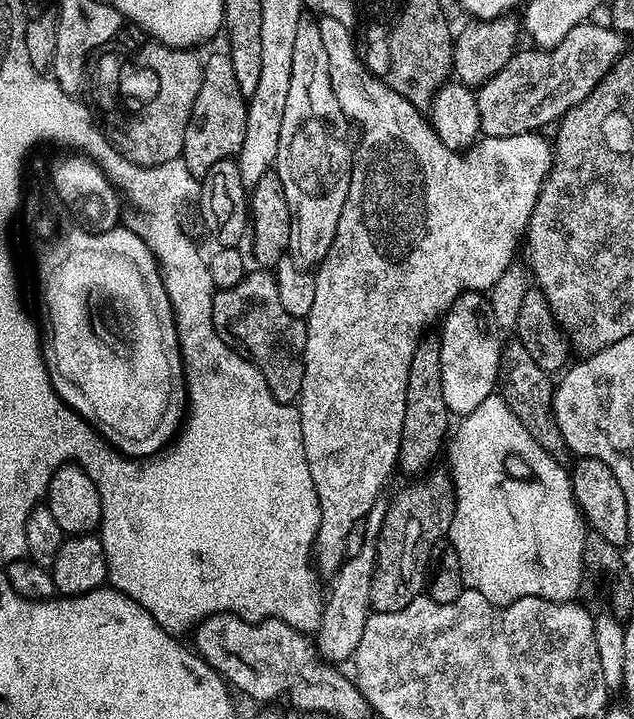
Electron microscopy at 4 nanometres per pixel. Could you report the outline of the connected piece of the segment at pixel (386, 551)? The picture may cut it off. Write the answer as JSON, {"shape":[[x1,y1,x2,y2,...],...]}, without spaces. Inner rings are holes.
{"shape":[[444,470,436,471,429,471,420,478,425,480,420,480,417,484,402,489,396,497,391,497,376,543,373,609,388,610,393,605,396,608,410,606,410,602,414,602,425,591,430,550,434,550,437,542,447,537,456,509,456,492,452,488,451,475],[392,588,396,588,396,596,392,593]]}

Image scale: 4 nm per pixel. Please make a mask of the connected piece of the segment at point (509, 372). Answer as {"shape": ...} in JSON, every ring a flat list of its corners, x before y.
{"shape":[[520,341,510,342,501,351,501,374,498,384,500,395,510,406,510,410,517,415,522,426,530,432,530,436,551,456,559,460,563,459,568,451,553,416,553,394,555,392,553,379,534,362,534,358,531,358]]}

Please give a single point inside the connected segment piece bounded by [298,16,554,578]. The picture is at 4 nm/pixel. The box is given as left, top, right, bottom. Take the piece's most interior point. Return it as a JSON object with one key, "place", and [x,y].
{"place":[422,224]}

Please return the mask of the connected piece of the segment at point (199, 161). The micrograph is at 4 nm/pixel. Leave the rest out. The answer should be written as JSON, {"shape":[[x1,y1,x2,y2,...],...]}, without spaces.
{"shape":[[220,50,209,60,203,61,202,90,194,98,194,110,186,126,186,142,182,159,190,166,190,174,204,177,217,162,231,160,239,153,246,138,246,118,248,117,248,100,238,86,238,77,234,75,234,62,230,62,227,51]]}

